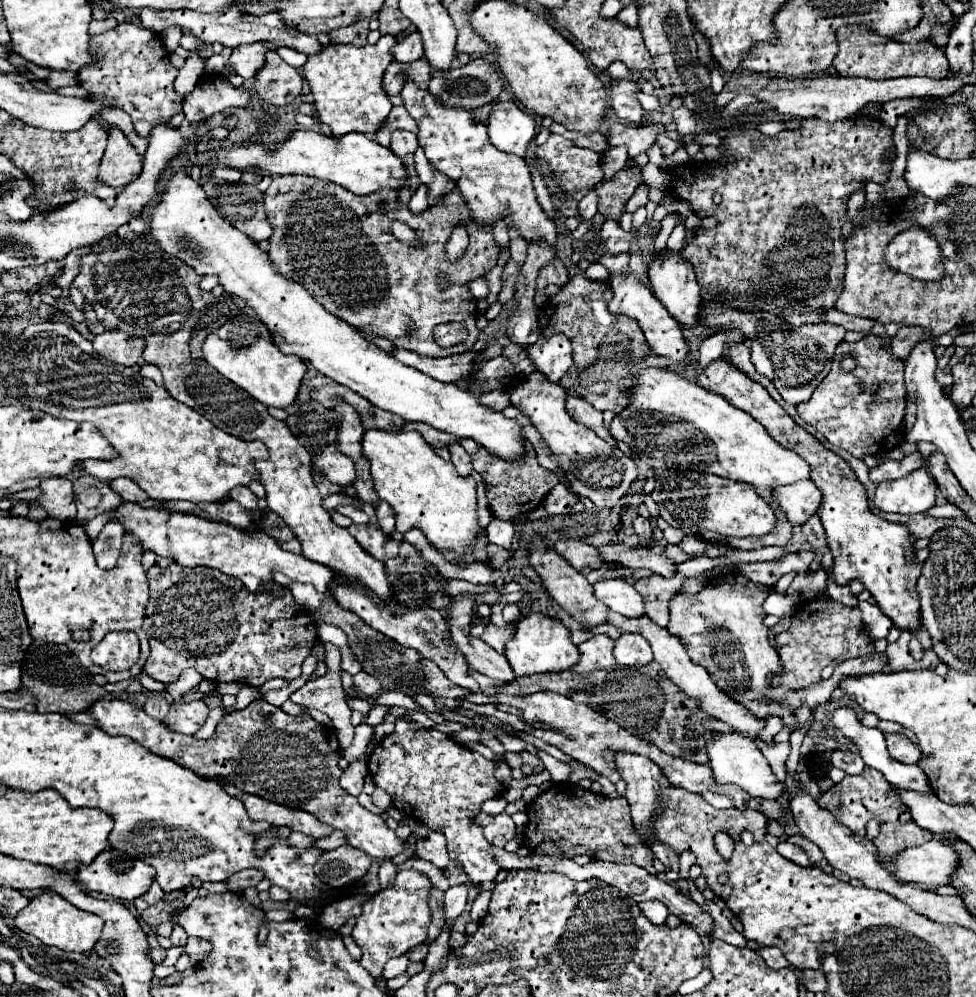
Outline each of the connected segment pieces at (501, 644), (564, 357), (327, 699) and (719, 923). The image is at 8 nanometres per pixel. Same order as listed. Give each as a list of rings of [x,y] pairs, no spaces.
[[[493,624],[485,626],[485,632],[481,634],[481,640],[487,642],[491,648],[495,648],[499,654],[505,652],[505,644],[513,638],[515,632],[515,624],[509,624],[507,628],[497,628]]]
[[[551,336],[547,340],[537,340],[529,346],[529,358],[537,372],[541,372],[549,382],[559,384],[563,374],[573,364],[573,348],[567,336]]]
[[[325,658],[327,662],[327,674],[317,680],[309,680],[301,690],[291,694],[291,702],[301,704],[305,708],[321,710],[325,712],[333,728],[337,732],[341,748],[347,748],[353,740],[355,726],[351,724],[351,708],[347,706],[343,698],[343,688],[341,688],[341,670],[339,658]]]
[[[695,886],[691,888],[691,898],[701,906],[701,908],[705,908],[705,910],[709,910],[709,914],[713,916],[713,920],[715,920],[715,938],[719,938],[719,940],[725,940],[725,942],[729,942],[729,944],[733,944],[733,946],[737,946],[737,948],[745,948],[747,946],[747,940],[745,940],[745,936],[743,934],[739,934],[733,926],[731,926],[731,922],[721,914],[721,908],[715,904],[715,902],[711,902],[711,900],[707,900]]]

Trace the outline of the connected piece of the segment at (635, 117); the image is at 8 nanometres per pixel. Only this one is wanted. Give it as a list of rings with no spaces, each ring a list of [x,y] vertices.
[[[615,80],[611,86],[611,108],[617,112],[619,118],[631,120],[633,124],[637,124],[643,118],[643,108],[641,108],[633,88],[637,88],[635,82]]]

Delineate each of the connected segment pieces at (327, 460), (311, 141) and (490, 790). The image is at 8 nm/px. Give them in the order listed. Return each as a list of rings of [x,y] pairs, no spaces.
[[[337,441],[333,442],[331,446],[327,446],[327,450],[323,450],[323,454],[313,456],[313,466],[319,468],[333,484],[339,484],[339,486],[351,486],[357,478],[353,460],[339,452]]]
[[[297,130],[293,132],[275,152],[269,152],[263,144],[251,144],[251,146],[235,146],[235,148],[219,148],[219,150],[209,150],[211,158],[217,164],[231,166],[237,170],[263,170],[271,174],[305,174],[313,176],[325,182],[339,184],[347,190],[351,190],[357,196],[373,194],[383,188],[399,190],[407,186],[407,170],[405,164],[399,156],[395,156],[389,148],[381,146],[379,142],[367,138],[365,134],[351,132],[343,138],[331,138],[323,136],[319,132],[309,132],[309,130]]]
[[[407,716],[397,718],[395,730],[371,752],[367,766],[373,782],[391,794],[393,806],[407,818],[445,834],[449,858],[463,866],[479,890],[489,890],[501,868],[495,862],[491,844],[483,838],[483,828],[473,828],[473,818],[481,812],[485,800],[497,798],[505,790],[495,778],[495,760],[471,752],[467,746],[451,740],[449,734],[419,730],[411,722]]]

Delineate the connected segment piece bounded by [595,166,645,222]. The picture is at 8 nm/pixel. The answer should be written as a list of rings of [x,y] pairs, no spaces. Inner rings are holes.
[[[627,166],[619,170],[611,180],[601,180],[595,190],[599,196],[599,212],[605,220],[621,220],[625,204],[635,194],[635,190],[645,184],[639,166]]]

